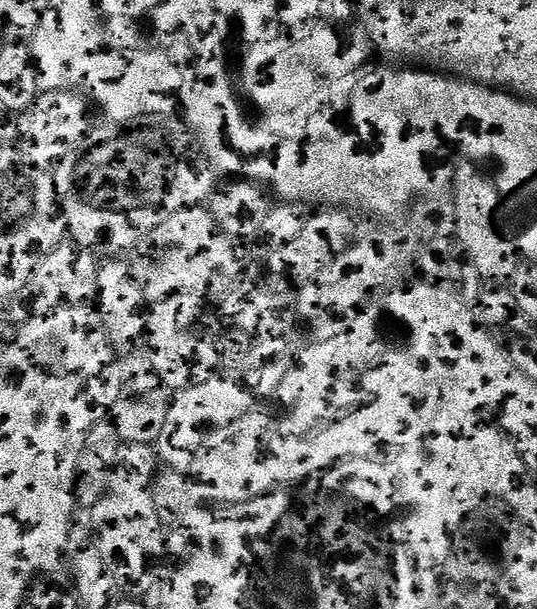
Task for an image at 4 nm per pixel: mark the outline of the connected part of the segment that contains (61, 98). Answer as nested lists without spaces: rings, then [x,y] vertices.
[[[42,91],[33,105],[16,119],[18,139],[26,158],[36,167],[56,165],[90,134],[90,111],[92,107],[85,94],[77,91]]]

